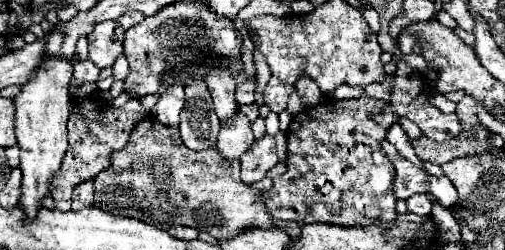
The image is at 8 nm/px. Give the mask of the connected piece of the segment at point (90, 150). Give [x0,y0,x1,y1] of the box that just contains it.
[51,99,149,211]

